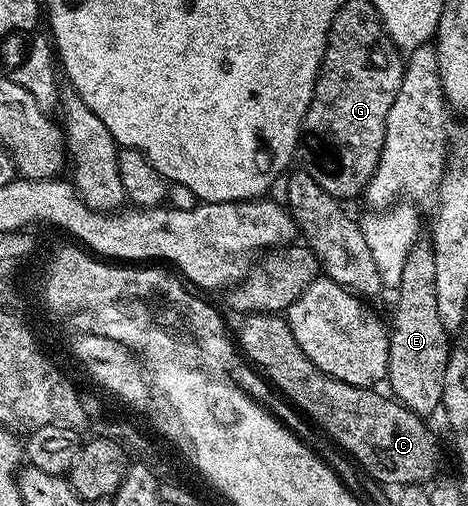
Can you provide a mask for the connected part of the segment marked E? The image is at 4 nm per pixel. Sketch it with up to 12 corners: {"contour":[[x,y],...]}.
{"contour":[[434,253],[406,257],[390,319],[387,386],[428,417],[444,401],[450,332]]}

